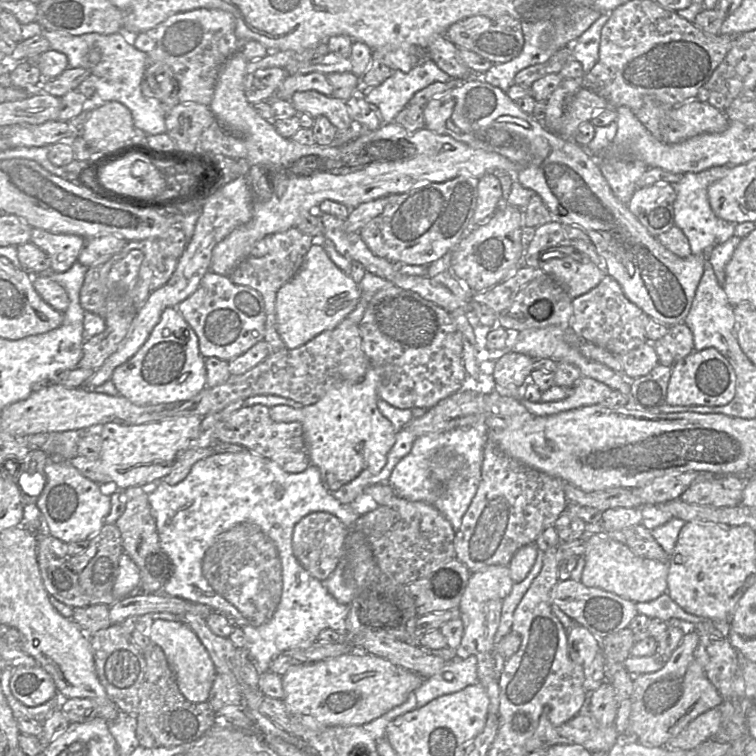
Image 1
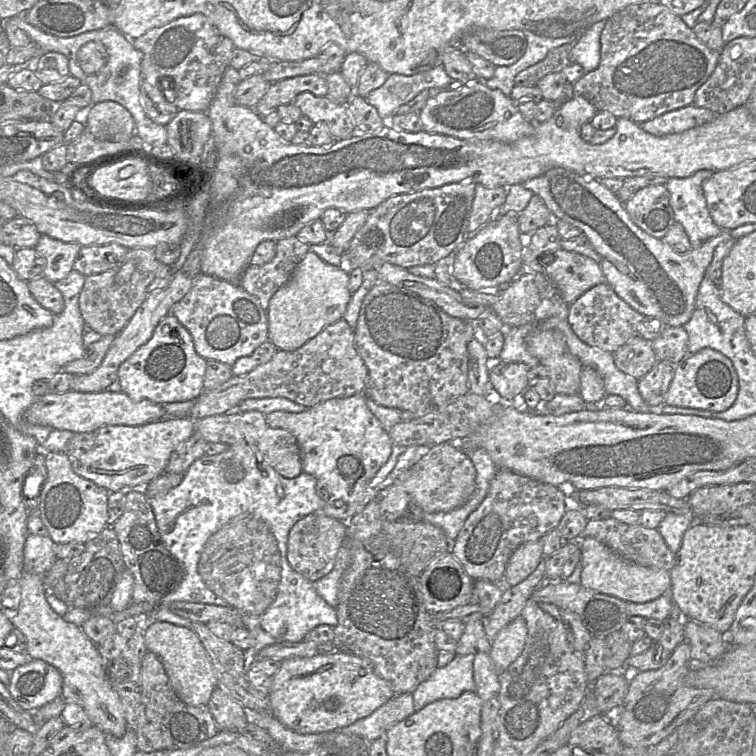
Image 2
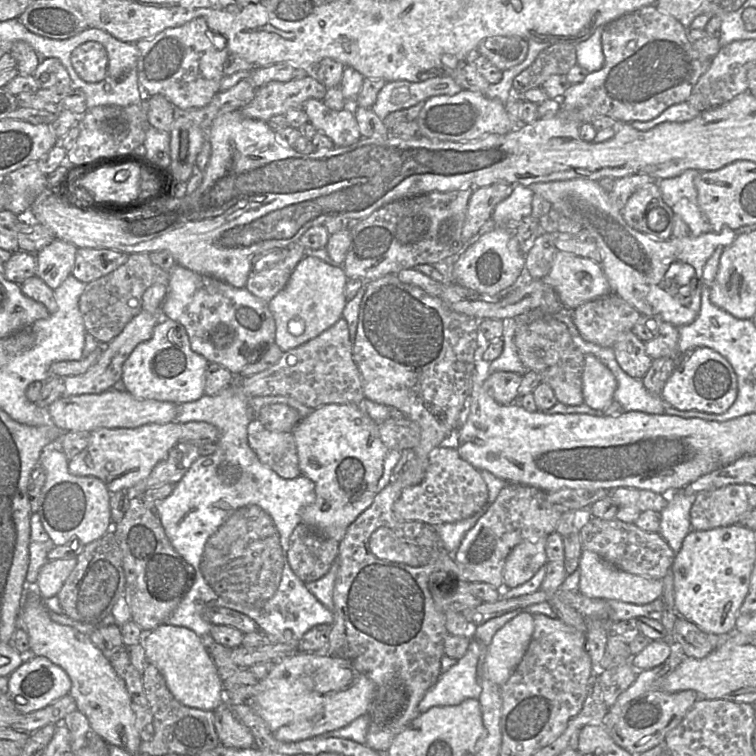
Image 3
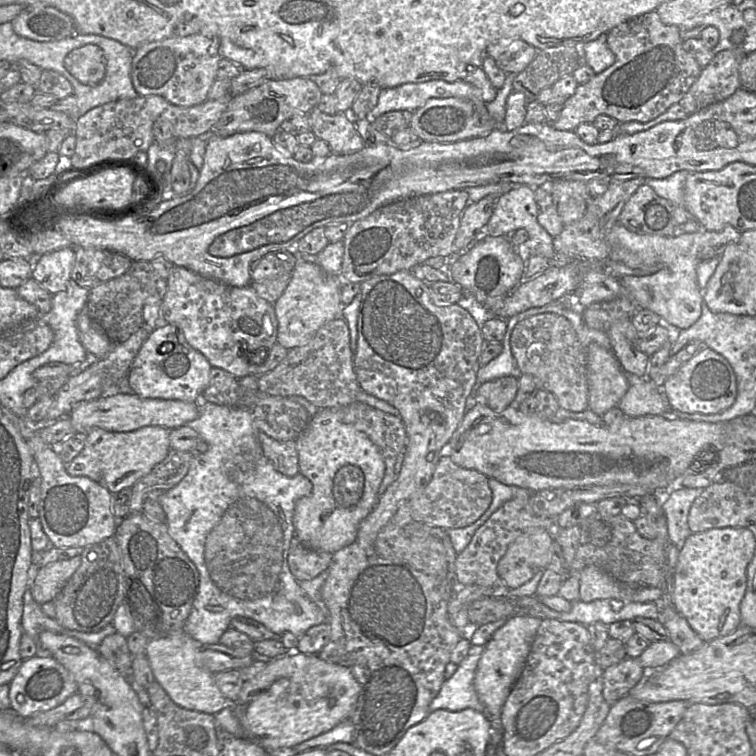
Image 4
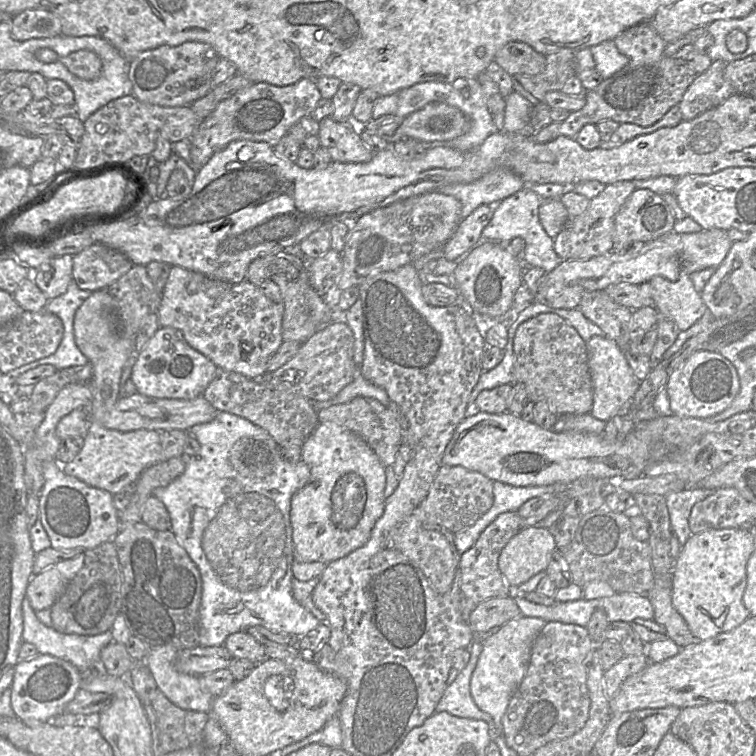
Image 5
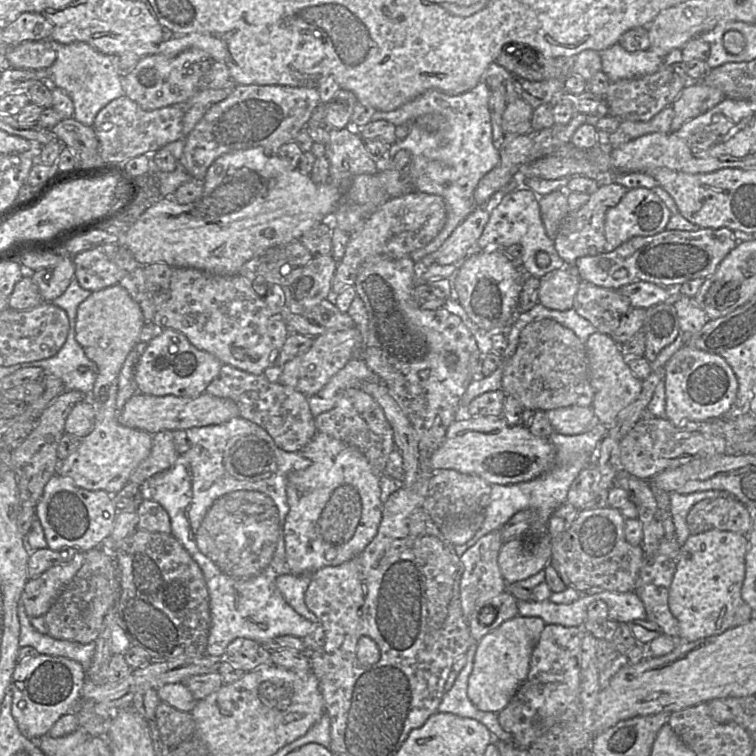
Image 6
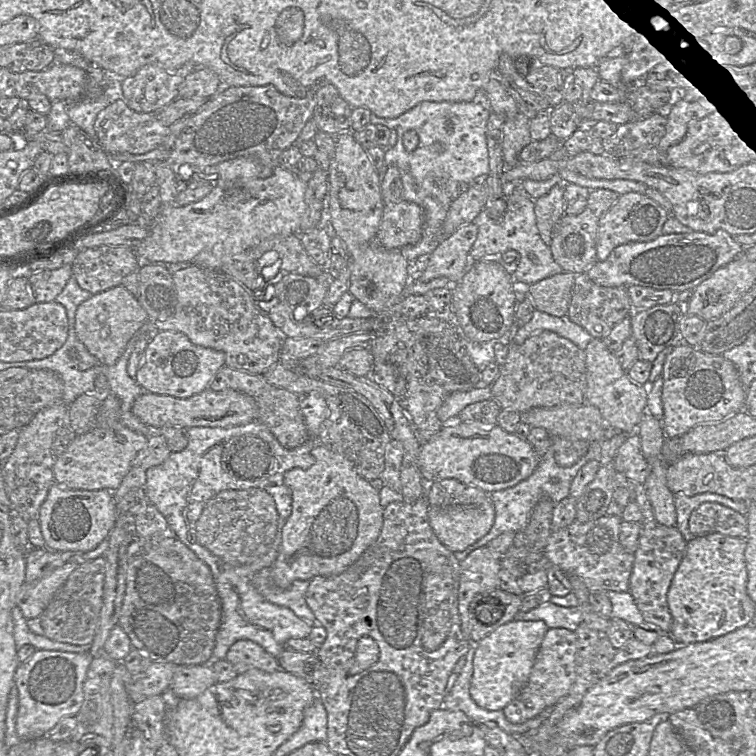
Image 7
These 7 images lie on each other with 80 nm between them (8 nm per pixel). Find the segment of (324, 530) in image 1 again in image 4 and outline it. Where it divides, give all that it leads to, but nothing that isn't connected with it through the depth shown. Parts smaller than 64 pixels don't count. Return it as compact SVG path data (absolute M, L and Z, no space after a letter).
M294 535L290 543L288 566L298 582L307 581L326 571L332 557L332 553L308 548Z

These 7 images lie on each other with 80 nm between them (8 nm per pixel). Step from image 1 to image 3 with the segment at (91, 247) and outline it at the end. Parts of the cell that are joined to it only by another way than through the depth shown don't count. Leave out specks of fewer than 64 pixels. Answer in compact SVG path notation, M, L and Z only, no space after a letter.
M79 248L71 274L87 284L116 270L127 261L128 256L106 248Z

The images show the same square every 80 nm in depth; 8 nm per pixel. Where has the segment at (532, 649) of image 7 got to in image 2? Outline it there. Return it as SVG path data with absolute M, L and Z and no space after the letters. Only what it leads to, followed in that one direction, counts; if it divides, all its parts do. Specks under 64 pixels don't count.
M519 615L503 627L492 641L490 656L500 674L522 653L527 639L525 619Z

